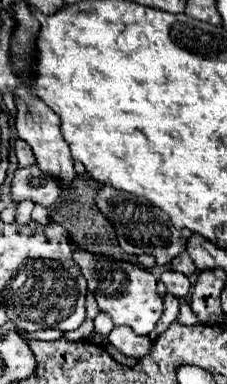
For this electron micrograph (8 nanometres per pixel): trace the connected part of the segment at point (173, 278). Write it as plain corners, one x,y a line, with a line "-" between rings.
166,270
166,272
162,272
160,280
166,284
166,290
176,298
184,298
188,294
188,290
190,290
190,280
180,272

